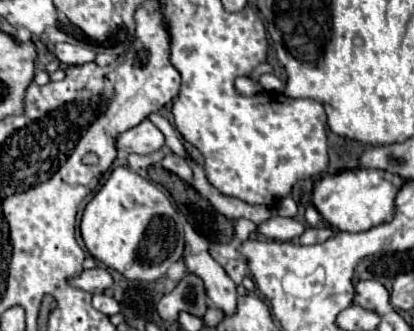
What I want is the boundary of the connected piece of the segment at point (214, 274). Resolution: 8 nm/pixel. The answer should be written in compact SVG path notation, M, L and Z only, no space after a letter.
M188 254L184 264L188 272L202 278L214 308L220 308L224 314L232 314L236 310L236 284L210 254Z

